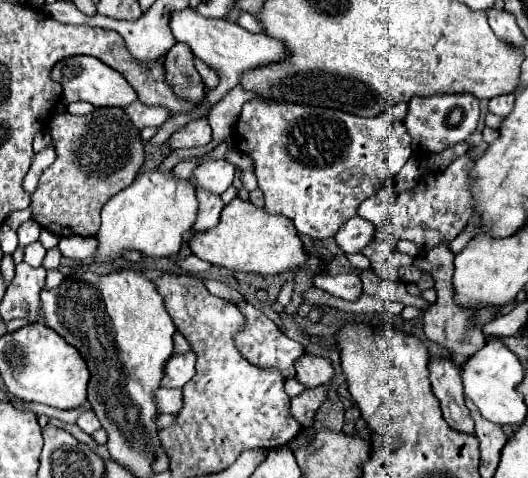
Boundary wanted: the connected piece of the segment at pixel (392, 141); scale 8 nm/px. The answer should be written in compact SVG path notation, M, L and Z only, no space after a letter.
M262 97L244 103L234 129L234 145L254 159L258 189L266 201L264 211L292 219L296 231L312 239L334 237L340 225L356 215L358 205L392 181L412 155L410 135L404 123L390 113L364 119L338 109L280 103Z

